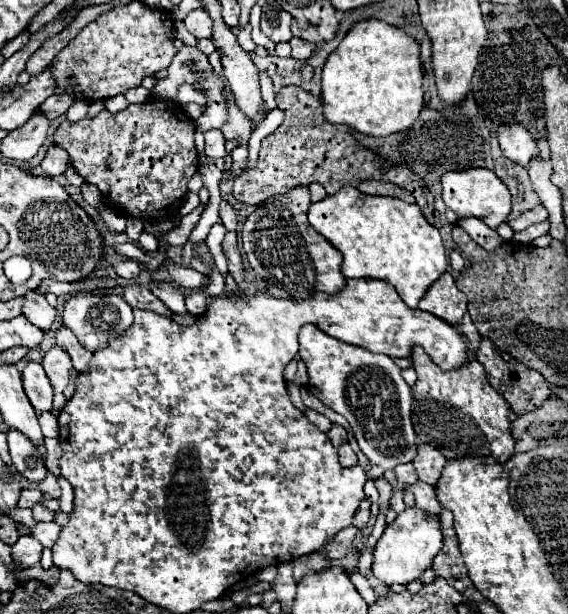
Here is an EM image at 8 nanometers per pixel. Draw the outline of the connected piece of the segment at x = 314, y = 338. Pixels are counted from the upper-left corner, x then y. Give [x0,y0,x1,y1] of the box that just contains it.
[299,323,415,479]

